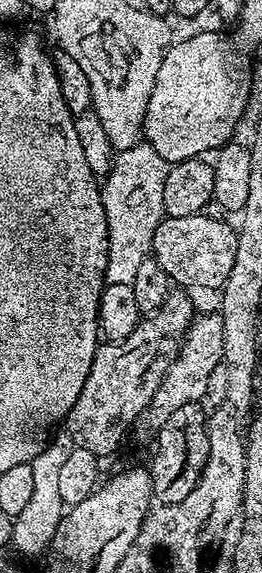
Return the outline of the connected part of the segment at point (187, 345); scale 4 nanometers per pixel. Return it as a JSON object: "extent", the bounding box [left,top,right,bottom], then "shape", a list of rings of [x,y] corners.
{"extent":[140,315,224,430],"shape":[[[195,315],[190,327],[186,330],[186,337],[182,340],[182,348],[176,354],[172,366],[160,382],[150,405],[144,409],[140,417],[141,427],[157,430],[162,423],[172,415],[172,410],[185,404],[201,401],[202,395],[209,393],[209,378],[216,364],[223,361],[224,354],[224,322],[221,315]]]}

